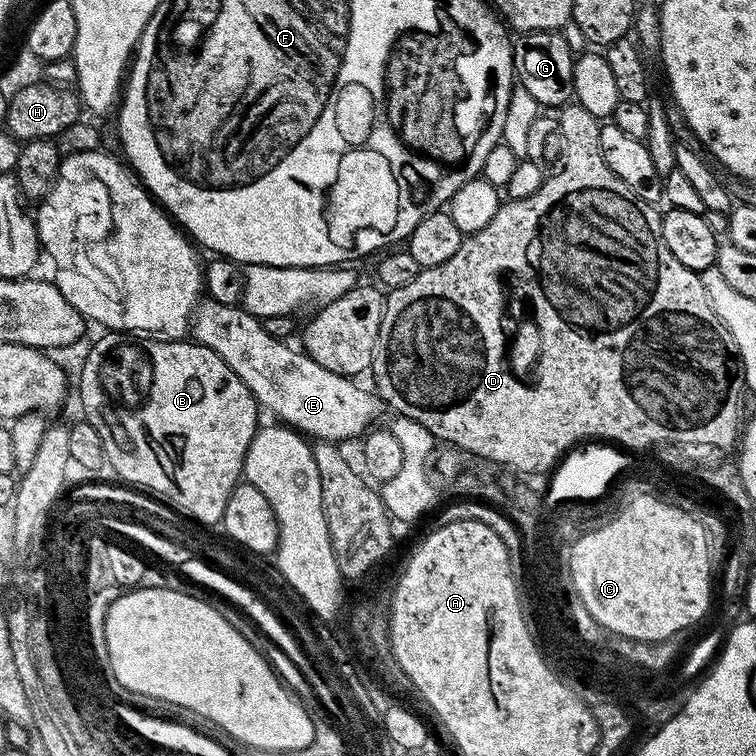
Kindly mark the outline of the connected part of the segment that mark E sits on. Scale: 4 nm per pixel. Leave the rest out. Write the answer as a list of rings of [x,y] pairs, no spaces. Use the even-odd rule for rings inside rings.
[[[211,298],[197,300],[192,310],[190,336],[195,343],[214,350],[242,378],[261,409],[269,408],[280,419],[277,421],[305,437],[320,442],[360,438],[386,412],[384,401],[375,391],[367,392],[355,379],[318,366],[303,350],[295,352],[290,345],[283,344],[279,335],[267,331],[261,317],[251,316],[243,306],[223,304]]]

